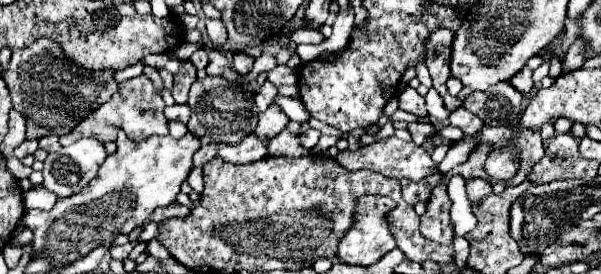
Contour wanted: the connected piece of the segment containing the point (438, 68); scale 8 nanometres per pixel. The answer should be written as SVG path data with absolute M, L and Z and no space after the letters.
M438 28L436 32L432 32L426 40L426 66L432 74L434 80L434 88L440 92L440 96L444 98L444 104L450 112L454 112L456 108L462 106L460 98L450 96L446 80L450 78L450 48L452 48L452 40L454 40L454 32L446 30L446 28Z

